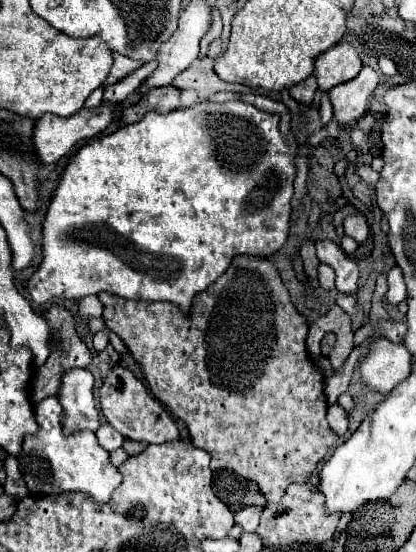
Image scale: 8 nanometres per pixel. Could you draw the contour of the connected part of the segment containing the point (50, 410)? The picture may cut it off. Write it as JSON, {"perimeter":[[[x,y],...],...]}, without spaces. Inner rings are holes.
{"perimeter":[[[55,397],[43,399],[35,407],[35,417],[39,423],[39,433],[29,435],[23,443],[23,453],[19,455],[21,475],[33,495],[59,495],[67,491],[87,493],[95,503],[107,503],[113,489],[121,485],[123,475],[109,459],[109,451],[99,447],[93,431],[79,431],[65,437],[61,431],[61,405]]]}

